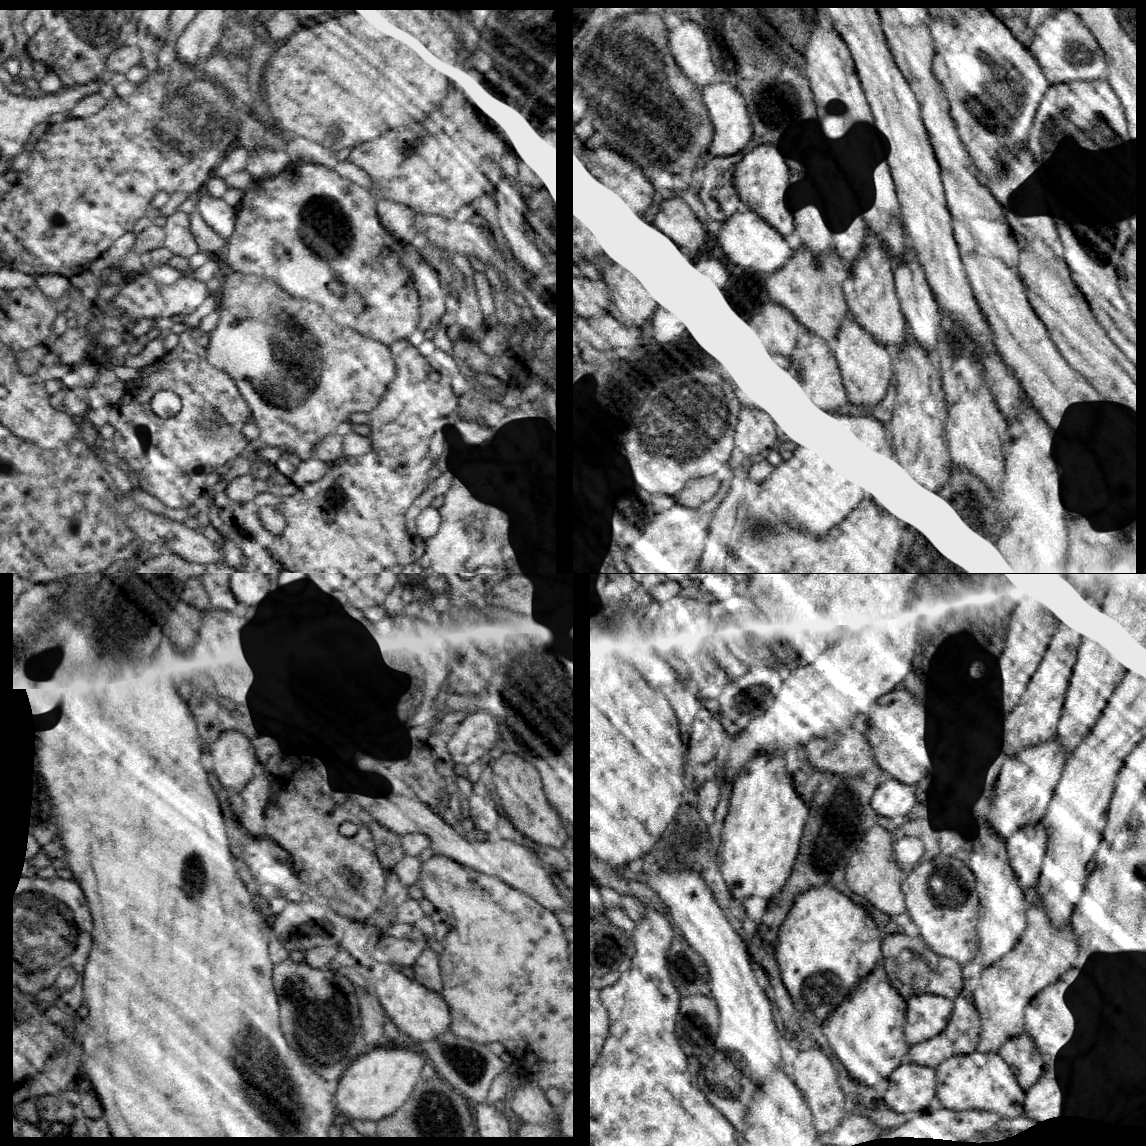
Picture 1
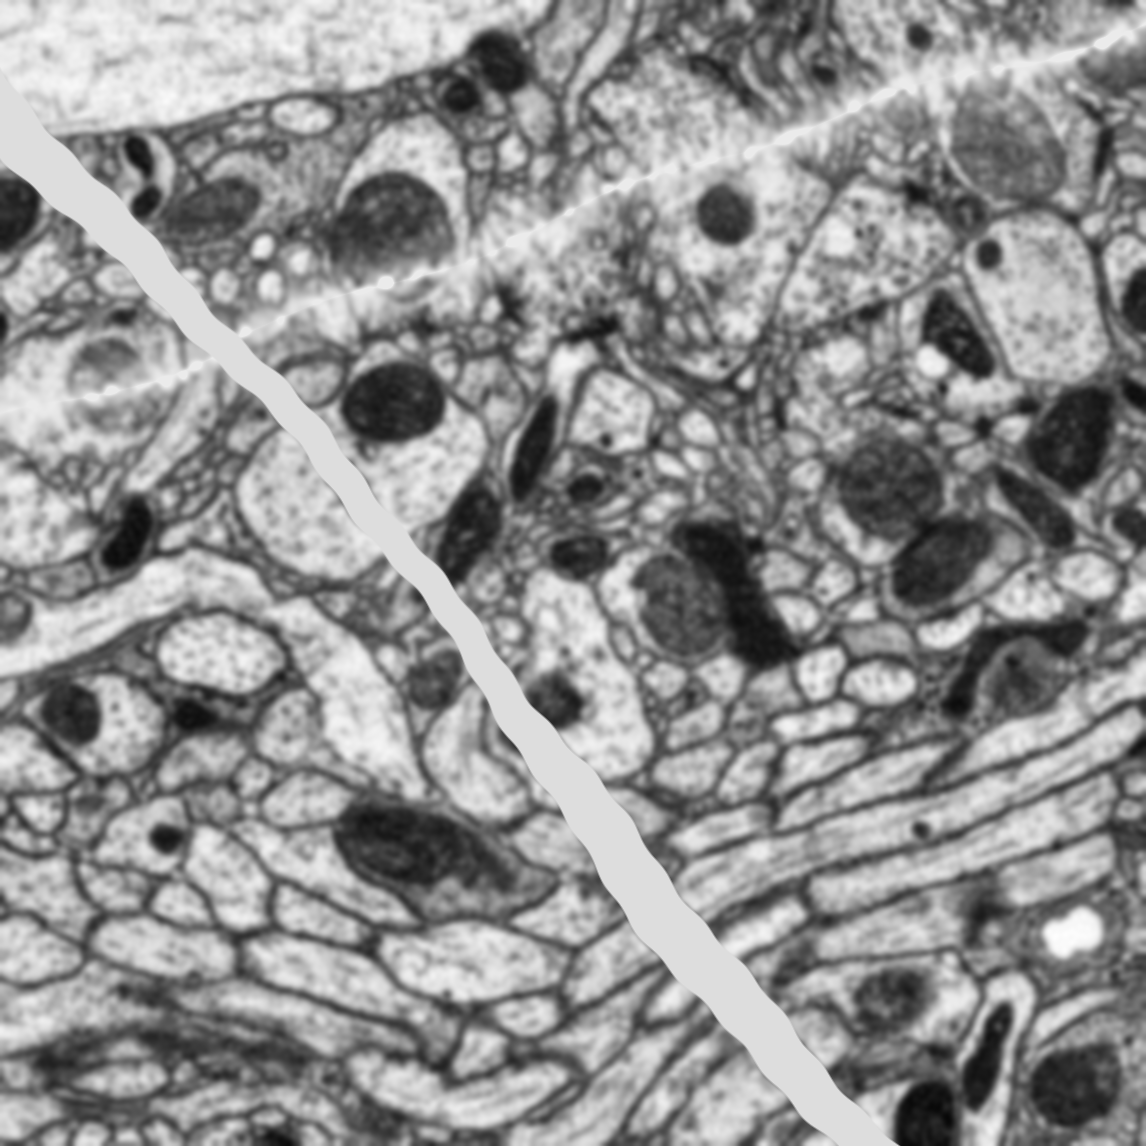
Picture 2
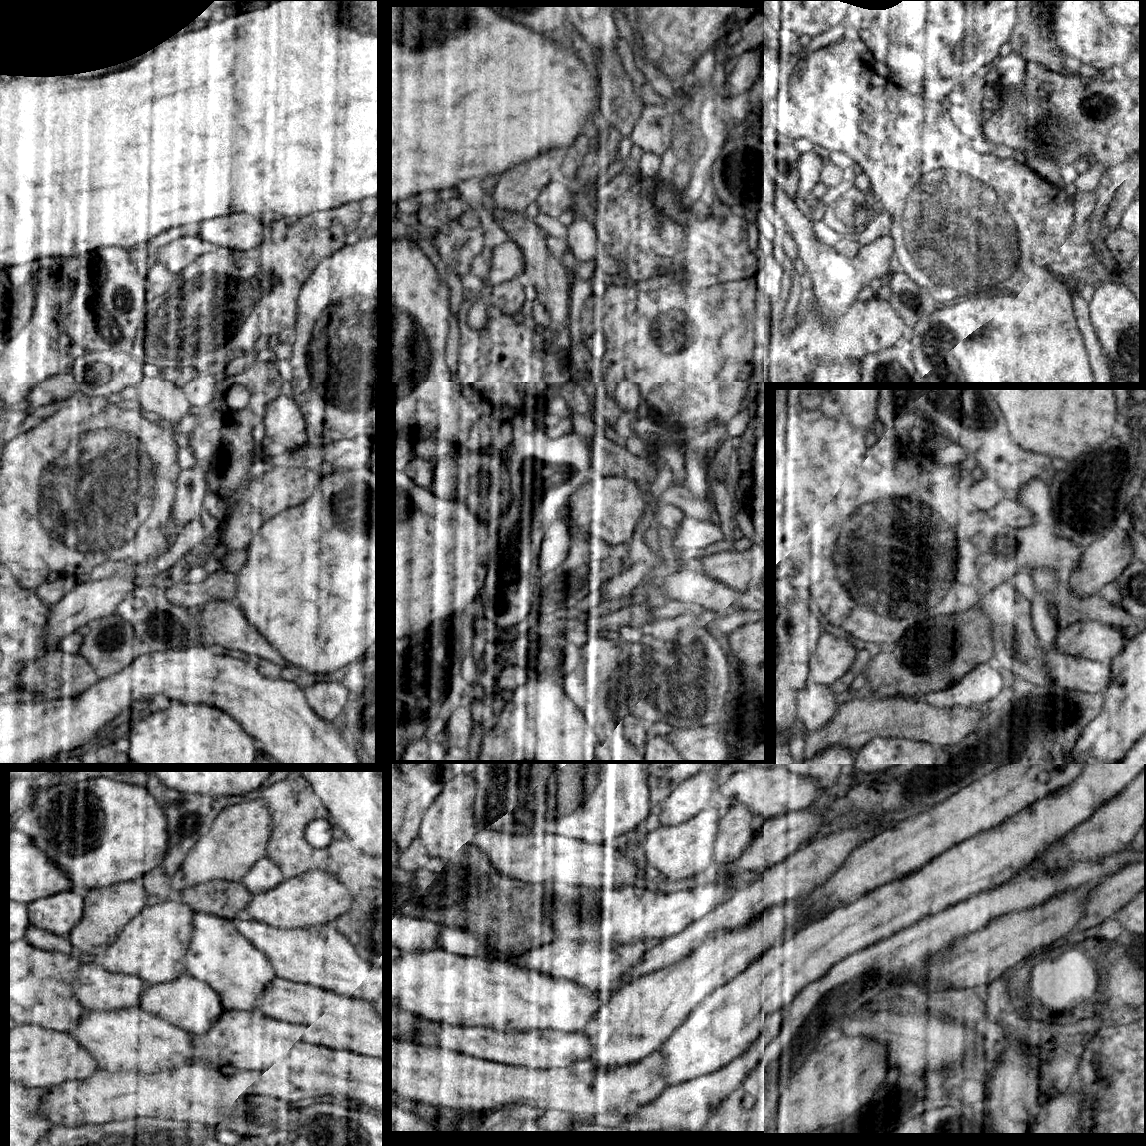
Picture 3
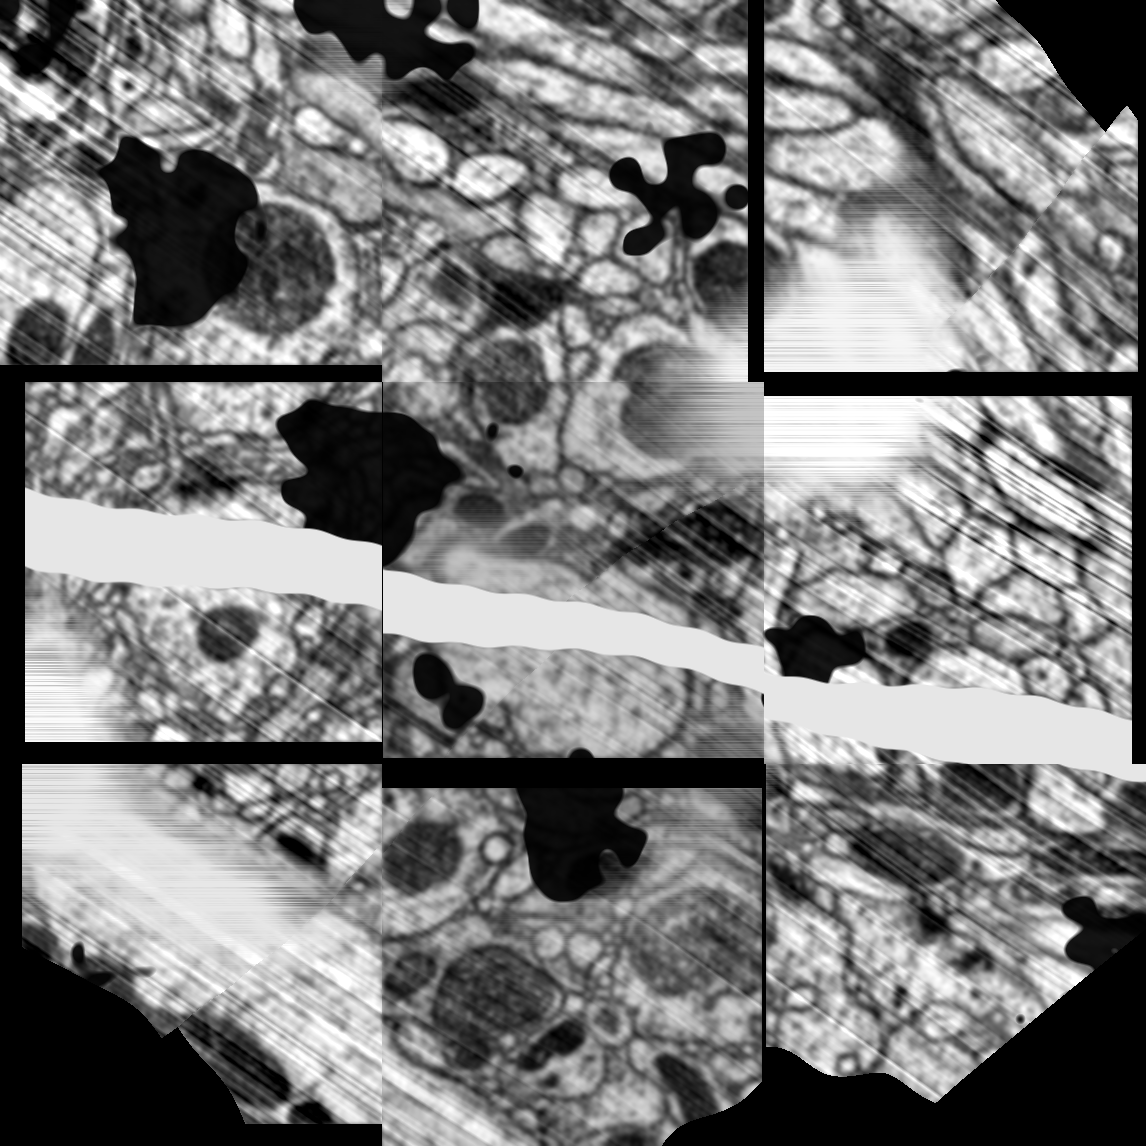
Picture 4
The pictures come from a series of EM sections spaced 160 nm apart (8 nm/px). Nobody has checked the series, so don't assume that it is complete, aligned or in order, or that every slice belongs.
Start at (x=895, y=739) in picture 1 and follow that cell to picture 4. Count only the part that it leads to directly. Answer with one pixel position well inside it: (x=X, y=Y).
(x=882, y=519)

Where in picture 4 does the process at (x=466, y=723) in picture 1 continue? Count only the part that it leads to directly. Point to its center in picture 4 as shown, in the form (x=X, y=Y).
(x=519, y=873)

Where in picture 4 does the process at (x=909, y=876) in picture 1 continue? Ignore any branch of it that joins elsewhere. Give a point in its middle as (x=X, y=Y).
(x=1022, y=593)

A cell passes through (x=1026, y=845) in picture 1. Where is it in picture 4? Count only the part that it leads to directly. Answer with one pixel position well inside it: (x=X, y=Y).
(x=1050, y=555)

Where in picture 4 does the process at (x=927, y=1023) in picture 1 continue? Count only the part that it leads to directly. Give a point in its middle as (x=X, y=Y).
(x=1045, y=674)

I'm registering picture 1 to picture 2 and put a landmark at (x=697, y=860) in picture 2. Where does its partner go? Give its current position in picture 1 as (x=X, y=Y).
(x=966, y=380)

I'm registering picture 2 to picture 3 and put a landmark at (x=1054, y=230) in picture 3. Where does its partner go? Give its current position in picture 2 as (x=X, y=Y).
(x=1100, y=149)

